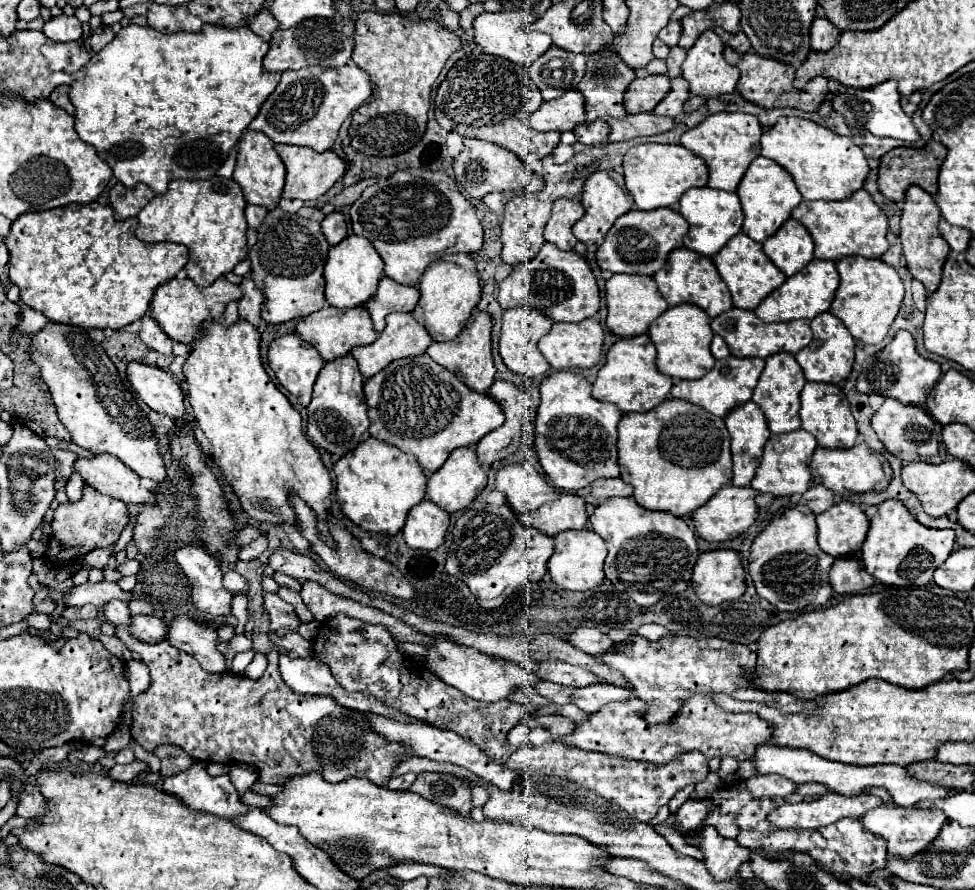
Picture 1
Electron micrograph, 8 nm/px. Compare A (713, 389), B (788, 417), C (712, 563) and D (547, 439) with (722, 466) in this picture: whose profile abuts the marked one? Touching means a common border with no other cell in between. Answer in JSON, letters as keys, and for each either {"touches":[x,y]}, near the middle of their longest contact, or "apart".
{"A":{"touches":[698,405]},"B":"apart","C":"apart","D":{"touches":[616,445]}}

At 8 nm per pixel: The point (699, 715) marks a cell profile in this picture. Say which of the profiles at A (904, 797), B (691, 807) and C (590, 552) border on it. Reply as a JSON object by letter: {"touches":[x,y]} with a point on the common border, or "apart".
{"A":{"touches":[755,749]},"B":"apart","C":"apart"}

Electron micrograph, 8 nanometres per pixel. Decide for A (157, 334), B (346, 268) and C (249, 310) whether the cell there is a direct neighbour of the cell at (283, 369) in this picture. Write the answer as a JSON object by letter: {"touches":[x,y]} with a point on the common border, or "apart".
{"A":"apart","B":"apart","C":"apart"}

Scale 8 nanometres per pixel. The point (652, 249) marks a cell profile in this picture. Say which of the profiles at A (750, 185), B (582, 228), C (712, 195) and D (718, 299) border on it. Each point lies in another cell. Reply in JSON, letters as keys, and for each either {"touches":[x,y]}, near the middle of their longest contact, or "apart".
{"A":"apart","B":{"touches":[614,222]},"C":{"touches":[686,221]},"D":{"touches":[667,257]}}

